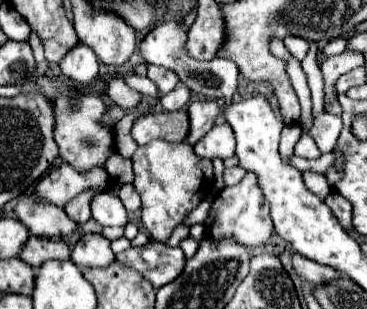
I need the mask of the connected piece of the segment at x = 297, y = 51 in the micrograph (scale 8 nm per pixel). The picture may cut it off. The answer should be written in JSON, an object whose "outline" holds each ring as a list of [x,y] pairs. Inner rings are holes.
{"outline":[[[287,35],[285,37],[285,47],[291,51],[291,55],[299,61],[303,61],[307,49],[309,49],[309,43],[305,39],[299,39],[297,35]]]}

